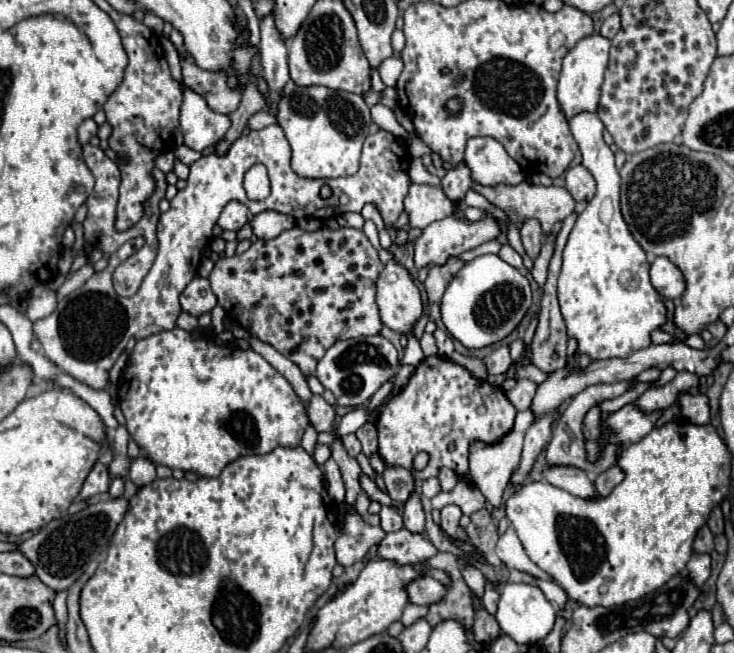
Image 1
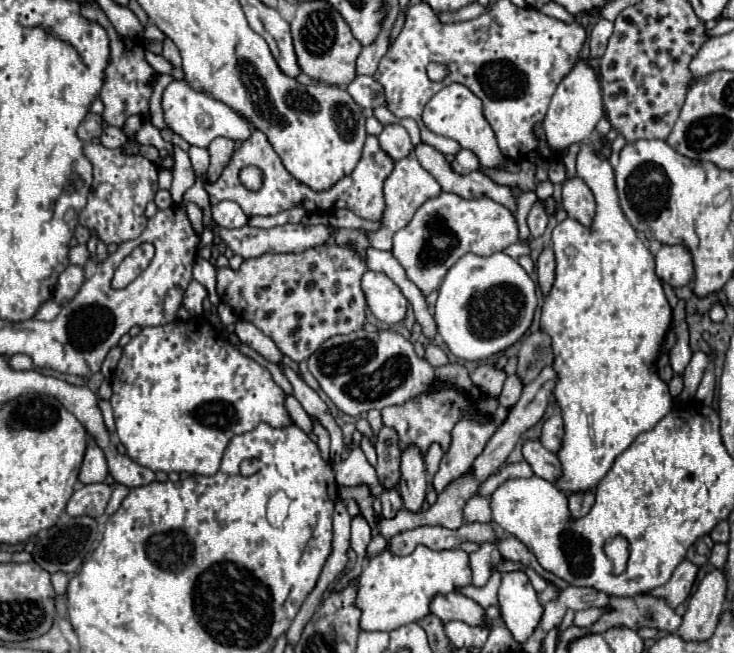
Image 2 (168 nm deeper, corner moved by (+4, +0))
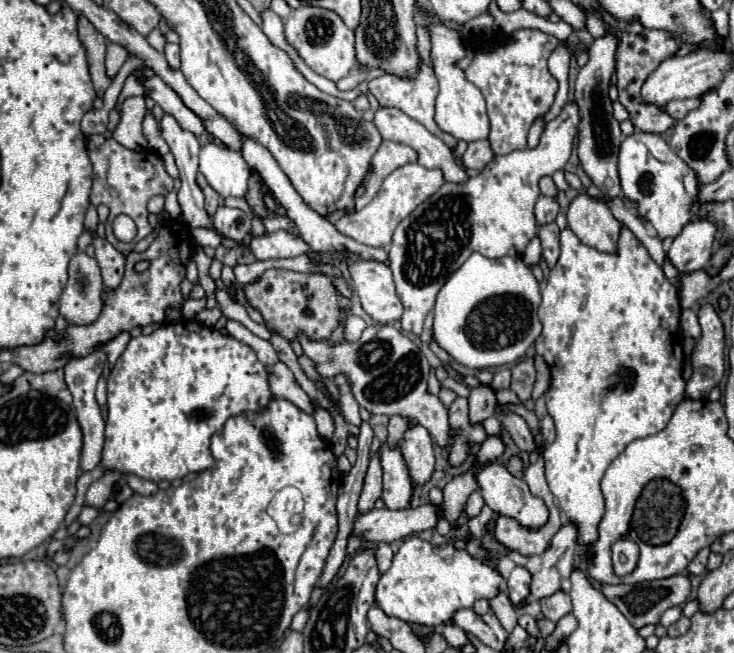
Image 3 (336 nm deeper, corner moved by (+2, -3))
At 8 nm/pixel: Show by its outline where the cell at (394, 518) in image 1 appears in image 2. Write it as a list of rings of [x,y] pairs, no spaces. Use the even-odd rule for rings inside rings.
[[[398,487],[384,489],[380,493],[380,501],[382,501],[382,517],[394,517],[396,511],[402,509],[402,499],[398,493]]]

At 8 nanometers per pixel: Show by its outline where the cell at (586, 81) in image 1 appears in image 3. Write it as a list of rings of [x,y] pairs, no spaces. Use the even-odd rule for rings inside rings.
[[[576,102],[564,104],[562,112],[546,124],[540,144],[534,150],[520,150],[506,156],[496,156],[480,176],[470,178],[464,184],[444,184],[436,194],[432,194],[424,204],[420,204],[408,218],[404,218],[392,238],[388,248],[390,256],[390,270],[394,274],[396,292],[404,304],[402,314],[402,330],[412,332],[416,336],[422,334],[424,318],[434,308],[436,296],[444,282],[456,272],[472,252],[480,252],[486,258],[502,258],[502,256],[522,256],[526,244],[536,236],[538,226],[534,222],[534,204],[540,196],[538,180],[540,176],[550,176],[556,170],[564,170],[574,146],[574,138],[578,134],[580,124],[580,110]]]

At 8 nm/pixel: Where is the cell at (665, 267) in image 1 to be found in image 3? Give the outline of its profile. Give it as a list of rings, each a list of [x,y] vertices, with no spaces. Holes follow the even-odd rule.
[[[692,220],[680,236],[676,236],[666,252],[672,266],[680,274],[690,274],[710,260],[716,240],[716,226],[708,220]]]

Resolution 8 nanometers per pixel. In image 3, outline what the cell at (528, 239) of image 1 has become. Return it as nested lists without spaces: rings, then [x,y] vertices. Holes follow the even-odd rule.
[[[540,196],[538,202],[536,202],[536,208],[534,208],[534,214],[536,214],[536,224],[538,226],[550,224],[550,222],[554,222],[554,218],[558,214],[558,204],[554,202],[554,198]]]

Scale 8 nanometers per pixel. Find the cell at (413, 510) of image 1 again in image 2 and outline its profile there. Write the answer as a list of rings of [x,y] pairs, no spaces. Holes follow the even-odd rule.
[[[408,445],[402,451],[402,463],[400,463],[400,483],[398,491],[402,495],[404,507],[408,511],[418,511],[424,503],[426,495],[426,465],[424,465],[424,455],[416,445]]]

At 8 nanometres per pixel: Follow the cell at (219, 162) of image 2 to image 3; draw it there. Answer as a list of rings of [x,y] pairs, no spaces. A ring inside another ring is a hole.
[[[206,186],[204,188],[204,196],[206,196],[206,210],[208,210],[208,214],[212,216],[214,212],[216,212],[216,208],[220,206],[220,194],[212,188],[212,186]]]

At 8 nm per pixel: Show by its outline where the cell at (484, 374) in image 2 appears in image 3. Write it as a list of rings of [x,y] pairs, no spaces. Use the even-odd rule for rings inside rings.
[[[486,384],[472,388],[472,394],[468,400],[470,400],[470,420],[472,422],[484,422],[488,416],[494,416],[498,408],[496,394]]]

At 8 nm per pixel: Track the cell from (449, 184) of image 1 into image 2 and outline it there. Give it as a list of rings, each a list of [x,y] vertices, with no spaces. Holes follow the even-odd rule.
[[[462,149],[456,157],[454,157],[454,161],[452,161],[452,169],[456,171],[456,173],[470,173],[470,171],[478,171],[480,169],[480,163],[478,163],[478,157],[472,153],[472,151],[468,151],[468,149]]]

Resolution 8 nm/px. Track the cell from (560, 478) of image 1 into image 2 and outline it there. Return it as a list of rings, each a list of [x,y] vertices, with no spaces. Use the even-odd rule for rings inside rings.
[[[526,441],[524,445],[522,445],[522,455],[524,455],[524,459],[530,463],[530,467],[532,467],[532,471],[538,475],[538,477],[542,477],[542,479],[546,479],[546,481],[556,481],[558,477],[560,477],[560,461],[558,461],[558,457],[554,455],[554,453],[550,453],[548,449],[544,449],[542,445],[540,445],[540,441]]]

